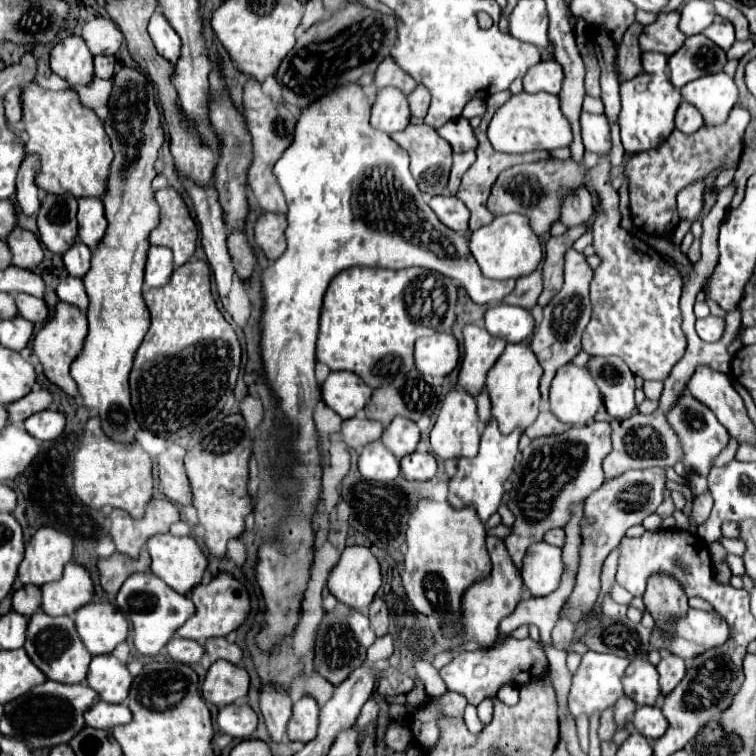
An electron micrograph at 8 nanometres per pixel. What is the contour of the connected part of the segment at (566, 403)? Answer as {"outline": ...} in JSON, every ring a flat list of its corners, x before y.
{"outline":[[572,363,560,367,550,387,550,407,558,421,580,425,594,419,602,407,602,395,586,367]]}

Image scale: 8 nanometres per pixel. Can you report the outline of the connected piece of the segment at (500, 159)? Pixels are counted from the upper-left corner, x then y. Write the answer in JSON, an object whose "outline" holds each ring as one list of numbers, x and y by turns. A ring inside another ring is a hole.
{"outline":[[500,91,500,93,492,95,492,97,488,99,488,111,486,111,486,115,482,117,480,127,474,131,476,137,478,137,476,161,474,161,472,167,464,173,464,177,462,177,462,185,460,185,460,189,458,189,458,199,462,199,464,205,466,205,466,207,470,209,470,213,472,213,472,217,470,217,470,231,474,231,474,229,478,229,478,227,482,227,482,225,488,225,488,223,494,219,494,215,492,215,492,213,488,211,488,207,486,207,486,201,488,201,488,197,490,197,490,189,492,189,496,177,498,177,504,169,510,169,512,165,518,165,518,163,530,163,530,161,536,161,536,159,546,159,546,157,550,157,548,151,532,151,532,153,526,153,526,155,498,153,498,151,494,151,492,145,488,143,488,137,486,137,488,121,490,121,492,115,496,113,496,109,498,109,500,105,504,105,504,103,510,99,510,95,512,95,510,91]]}

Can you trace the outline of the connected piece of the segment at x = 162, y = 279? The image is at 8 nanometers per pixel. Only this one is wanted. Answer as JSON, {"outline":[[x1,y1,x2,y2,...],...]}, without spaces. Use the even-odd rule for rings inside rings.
{"outline":[[152,245,148,251,144,283,148,287,162,287,166,283,166,279,172,275,172,271,174,271,172,251,162,245]]}

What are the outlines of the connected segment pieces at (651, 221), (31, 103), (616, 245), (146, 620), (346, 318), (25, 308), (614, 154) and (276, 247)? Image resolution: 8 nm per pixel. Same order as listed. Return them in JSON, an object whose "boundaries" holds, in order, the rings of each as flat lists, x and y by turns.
{"boundaries":[[[736,105,730,111,728,121,722,125,702,125,692,135,684,135,676,129,664,143,660,143,660,147,630,157,626,163,626,173,630,181,630,207,634,225,648,235,664,237,672,233,680,221,676,211,678,191,696,179,704,179,718,165,724,165,724,169,732,167,740,159,742,139,748,123,750,113,744,107]],[[36,83,26,85,22,89,22,107,28,131,26,153,38,153,42,163,36,177,38,187,52,195,66,195,70,191,76,199,104,197,114,157,104,121,92,109,84,107,72,89,46,91]],[[600,159,590,169,590,185,598,199,600,211,596,211,596,219,592,223,594,235,594,249,600,257,600,265,594,269,594,279,590,287,590,301,592,301,592,319,582,335,582,349,588,355,618,355,634,375,640,375,644,381,664,381,672,367,682,359,686,339,682,333,682,319,680,319,680,291,682,279,676,267,672,267,658,251,654,251,642,239,634,239,626,229,620,225,620,211,618,211,618,191,610,183,610,161]],[[152,571,130,575,122,589,118,591,116,603,124,617,132,623,132,641,142,655,158,655,172,639,176,629,182,627,196,613,196,607,190,597,176,593]],[[352,267,340,271,326,295,320,317,320,333,316,343,316,355,332,371,352,371,364,379,372,389,388,385,396,375,404,375,414,367,414,341,424,335,434,335,438,331,452,331,456,313,456,287,452,279,442,273,432,275,430,269,408,267,400,271,392,269,372,269,372,267]],[[18,293,16,305,20,315,32,323,44,323,48,319,48,305,44,299,38,299,28,293]],[[610,125,612,127,612,151,608,153,610,161,614,167,620,167,624,163,624,157,626,157,626,151,620,143,620,131,618,131,618,125]],[[264,213,256,221,254,227,256,243,270,261,276,261,286,251,284,231,286,231,286,215,282,213]]]}

